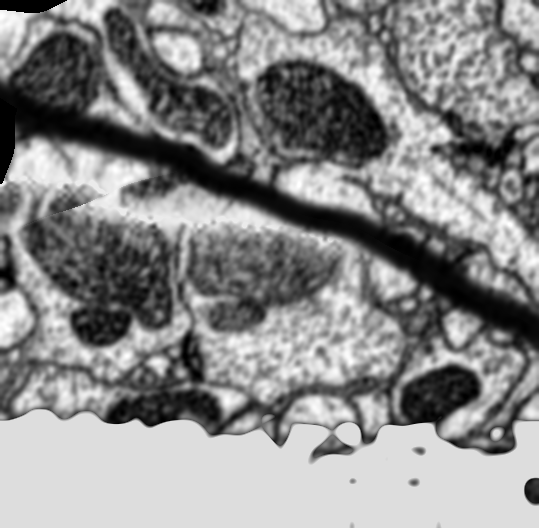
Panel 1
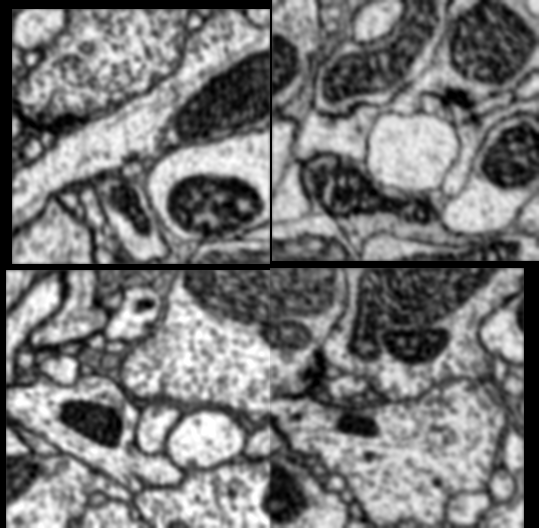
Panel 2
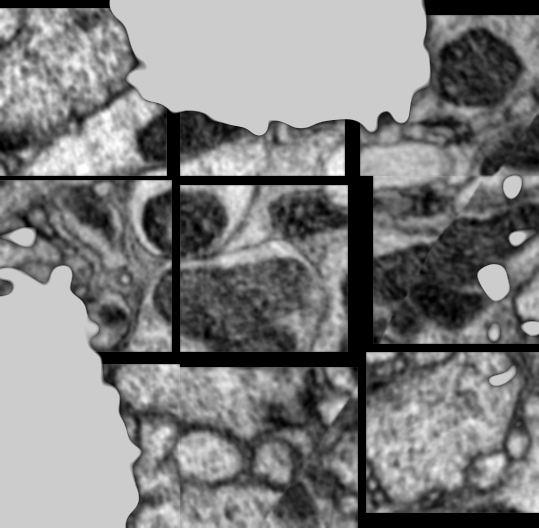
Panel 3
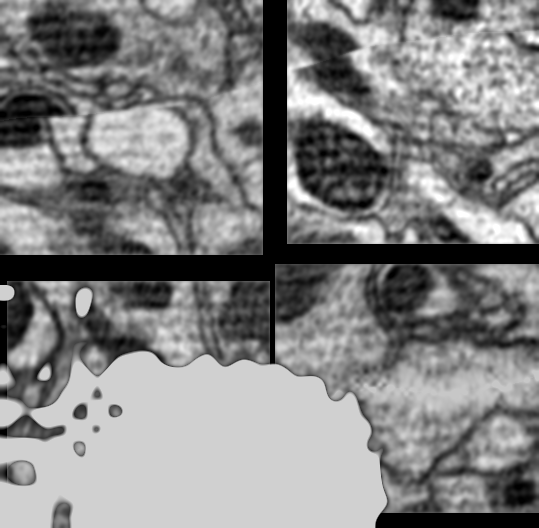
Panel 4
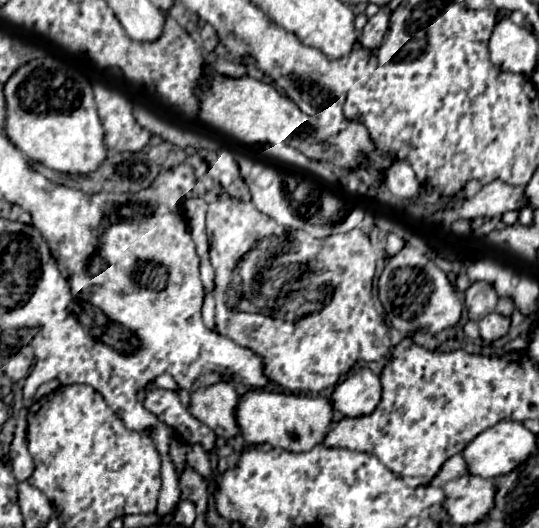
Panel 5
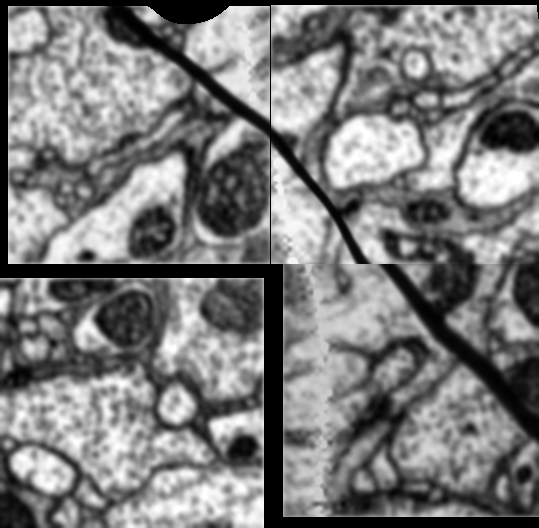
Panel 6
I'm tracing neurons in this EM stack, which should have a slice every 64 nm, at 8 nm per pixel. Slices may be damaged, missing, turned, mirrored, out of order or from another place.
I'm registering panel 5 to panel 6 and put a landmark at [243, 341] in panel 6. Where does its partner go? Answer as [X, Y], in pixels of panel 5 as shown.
[296, 326]

